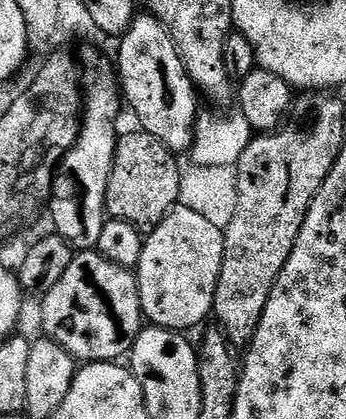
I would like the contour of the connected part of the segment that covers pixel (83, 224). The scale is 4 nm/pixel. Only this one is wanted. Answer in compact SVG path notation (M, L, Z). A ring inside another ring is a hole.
M86 48L78 55L78 66L82 72L84 124L76 144L64 155L60 175L55 176L50 206L55 234L61 235L77 252L82 252L99 248L106 222L104 202L116 156L116 118L120 115L120 103L122 107L122 88L113 60L111 63L102 52Z

